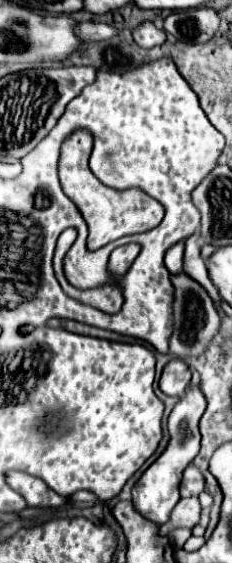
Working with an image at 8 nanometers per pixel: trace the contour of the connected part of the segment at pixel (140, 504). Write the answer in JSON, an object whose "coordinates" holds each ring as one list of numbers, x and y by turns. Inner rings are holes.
{"coordinates":[[199,385,187,389,187,393,179,399,179,403,173,407,173,411,167,417,169,443,167,443,165,451,141,475,141,479,133,487,133,505,135,505,135,509,153,523,159,523,159,525,167,523,171,509,181,499,179,483,181,483,181,477,183,477,183,469,187,469,187,465,193,463,193,459,199,453,199,441,201,441,199,419,201,419,205,409,207,409,207,399,203,397,203,391,199,389]]}

